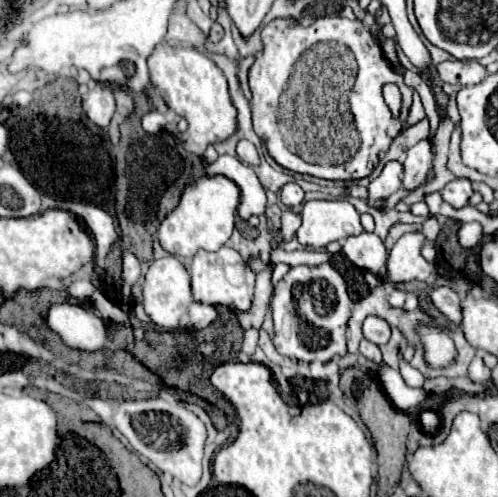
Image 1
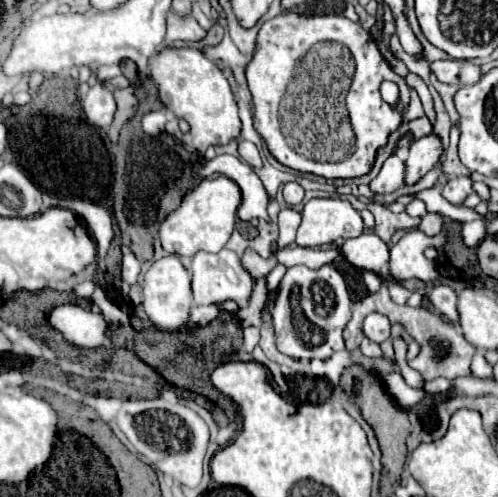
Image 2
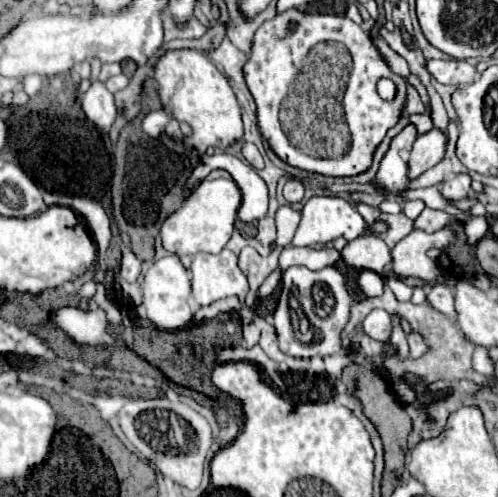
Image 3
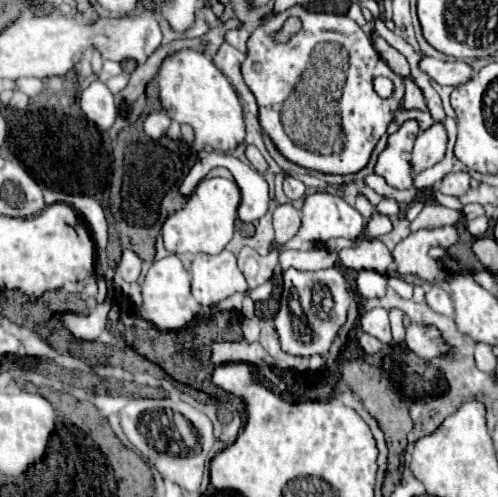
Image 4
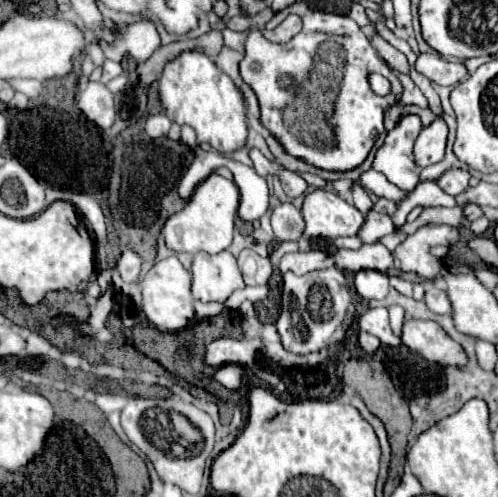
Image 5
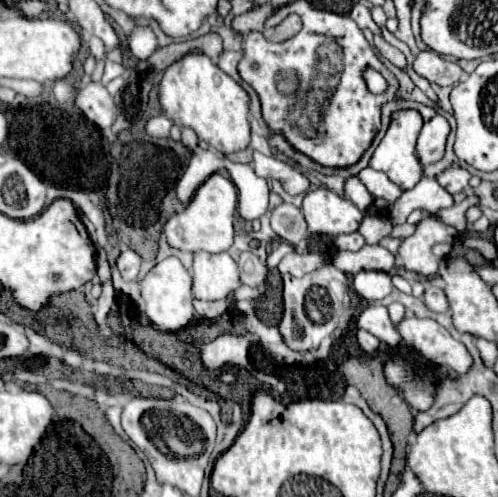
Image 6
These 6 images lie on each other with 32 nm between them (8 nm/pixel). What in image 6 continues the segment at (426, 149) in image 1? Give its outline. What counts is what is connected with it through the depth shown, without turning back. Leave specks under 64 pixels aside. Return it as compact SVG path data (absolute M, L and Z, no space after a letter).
M436 114L428 124L424 124L418 136L418 144L416 144L416 156L422 166L442 160L448 132L450 132L450 126L446 118L440 114Z

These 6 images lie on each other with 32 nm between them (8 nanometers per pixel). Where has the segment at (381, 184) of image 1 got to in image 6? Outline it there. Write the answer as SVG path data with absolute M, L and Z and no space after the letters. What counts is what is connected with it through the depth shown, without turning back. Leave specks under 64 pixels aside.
M416 110L396 112L384 140L380 142L380 146L376 148L370 160L370 168L384 172L398 188L404 188L404 190L414 188L422 178L422 164L420 160L416 160L416 140L418 140L420 128L422 128L422 116Z

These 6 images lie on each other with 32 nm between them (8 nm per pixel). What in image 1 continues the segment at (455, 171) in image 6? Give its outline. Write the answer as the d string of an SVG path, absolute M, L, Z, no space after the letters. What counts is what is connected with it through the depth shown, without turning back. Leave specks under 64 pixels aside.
M458 178L458 180L452 180L444 186L442 190L442 198L452 206L452 208L464 208L468 206L468 200L472 196L472 184L470 180L466 178Z

